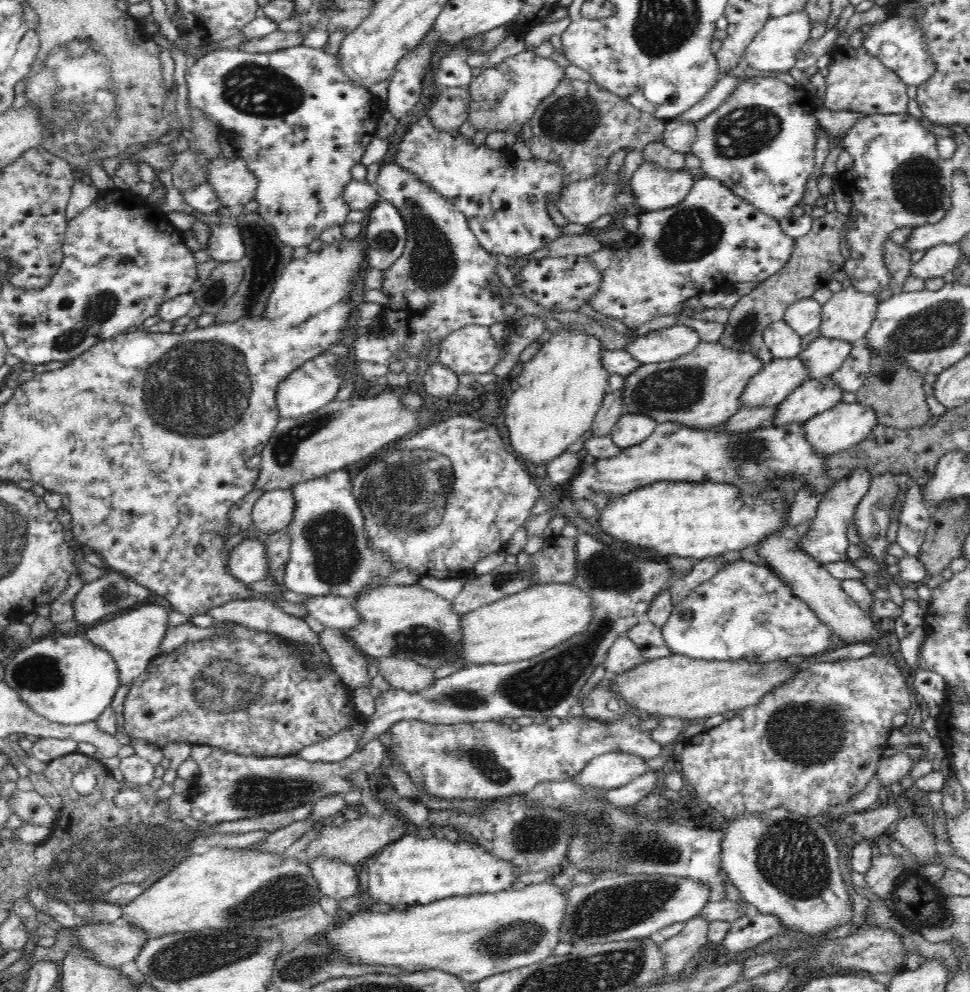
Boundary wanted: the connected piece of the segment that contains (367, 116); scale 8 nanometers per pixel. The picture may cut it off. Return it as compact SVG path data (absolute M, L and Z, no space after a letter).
M300 44L269 53L217 49L187 67L190 106L214 118L233 143L237 157L244 159L259 180L253 198L258 202L258 215L276 229L286 246L308 247L325 230L349 221L350 206L342 196L344 187L353 179L350 170L359 164L375 138L378 122L386 111L376 95L352 83L339 66L336 53Z

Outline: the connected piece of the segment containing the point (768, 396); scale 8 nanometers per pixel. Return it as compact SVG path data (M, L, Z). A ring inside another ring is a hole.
M800 356L773 360L762 367L748 382L740 395L742 408L779 405L800 383L808 380Z

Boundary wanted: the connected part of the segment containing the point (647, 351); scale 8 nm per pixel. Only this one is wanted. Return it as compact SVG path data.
M680 323L638 335L625 349L641 365L655 364L688 355L699 342L700 337L696 330Z

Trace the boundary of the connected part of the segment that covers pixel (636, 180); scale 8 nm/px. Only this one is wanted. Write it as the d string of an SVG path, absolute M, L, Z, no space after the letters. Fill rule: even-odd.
M643 163L630 179L635 204L642 213L677 206L691 191L697 177L695 172L686 169L668 170Z

